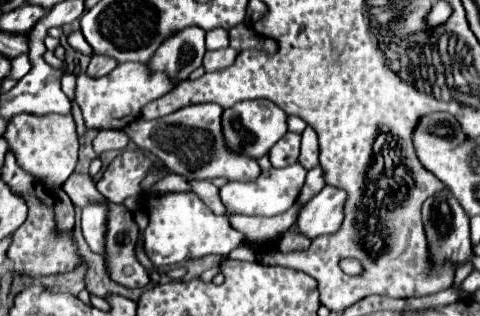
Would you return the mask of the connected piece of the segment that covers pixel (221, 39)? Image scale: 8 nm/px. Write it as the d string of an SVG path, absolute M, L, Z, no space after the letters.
M215 28L215 30L207 32L207 50L217 50L217 48L225 48L225 46L229 46L227 30Z

